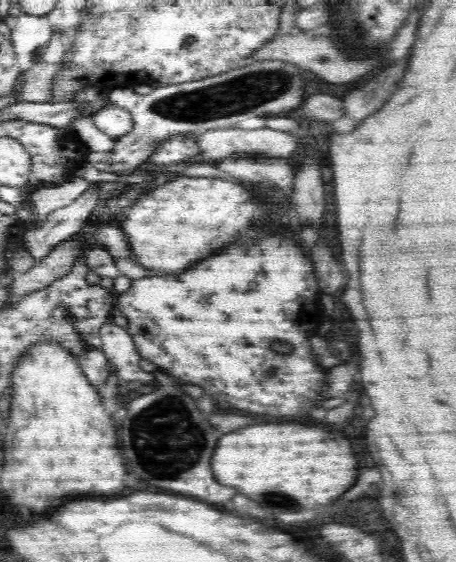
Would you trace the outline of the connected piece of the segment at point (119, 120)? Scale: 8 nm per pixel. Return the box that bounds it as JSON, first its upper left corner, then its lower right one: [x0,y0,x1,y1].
[93,102,133,139]

